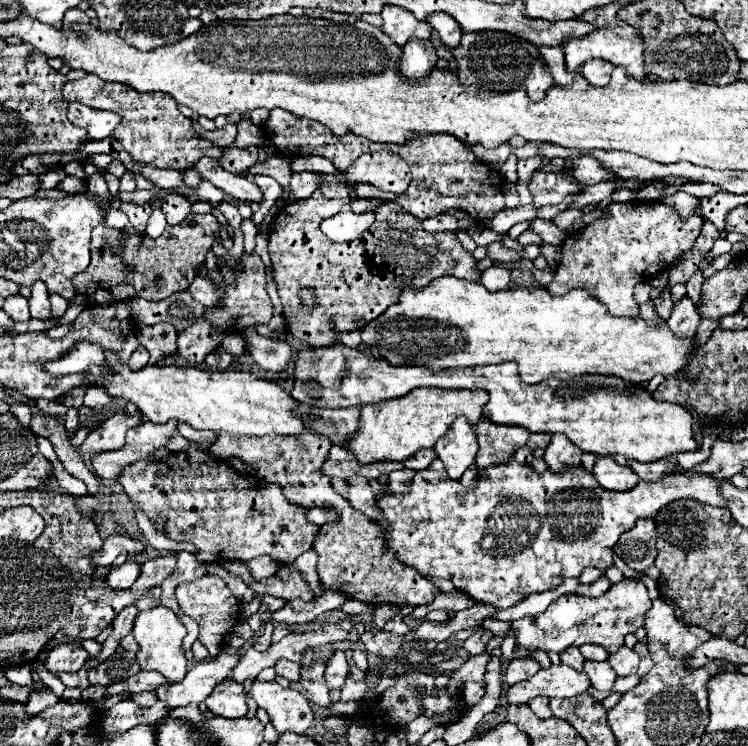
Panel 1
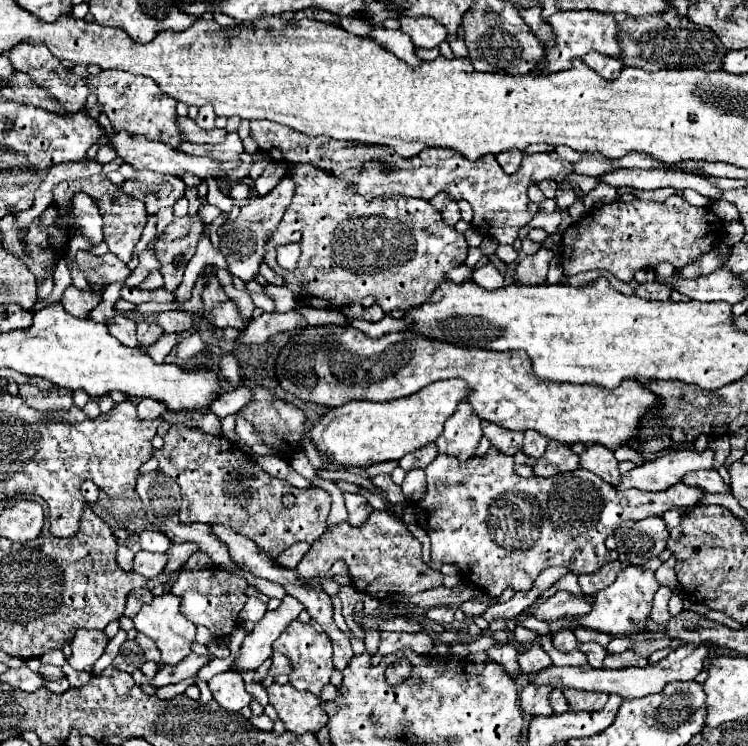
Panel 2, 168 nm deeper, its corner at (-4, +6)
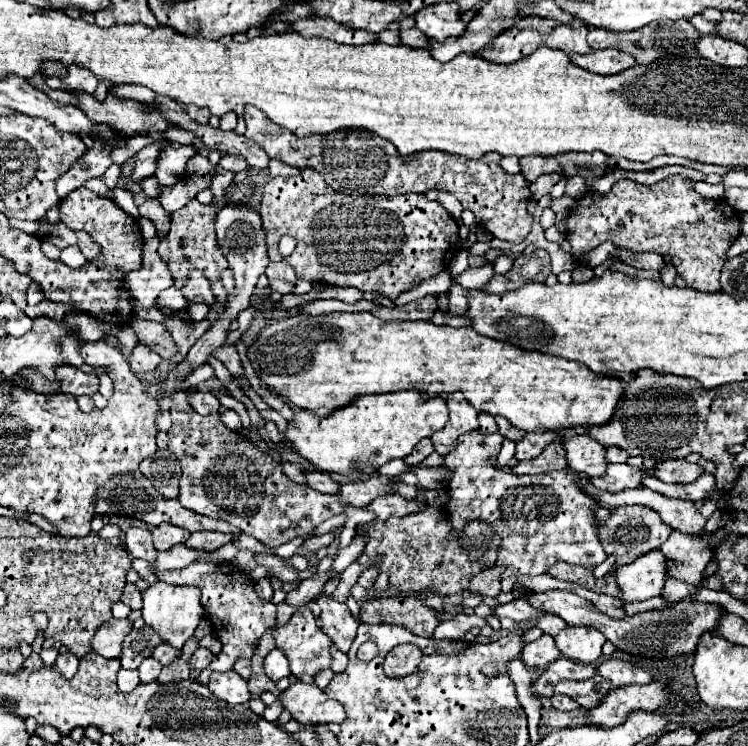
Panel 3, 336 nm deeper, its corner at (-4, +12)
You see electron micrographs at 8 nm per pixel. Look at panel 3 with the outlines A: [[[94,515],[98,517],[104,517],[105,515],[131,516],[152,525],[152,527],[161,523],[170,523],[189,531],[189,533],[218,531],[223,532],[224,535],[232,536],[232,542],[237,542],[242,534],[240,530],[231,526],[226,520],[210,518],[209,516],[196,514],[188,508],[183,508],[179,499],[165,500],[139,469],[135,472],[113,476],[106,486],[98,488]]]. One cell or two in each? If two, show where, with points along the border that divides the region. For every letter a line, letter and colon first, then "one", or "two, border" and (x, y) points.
A: one

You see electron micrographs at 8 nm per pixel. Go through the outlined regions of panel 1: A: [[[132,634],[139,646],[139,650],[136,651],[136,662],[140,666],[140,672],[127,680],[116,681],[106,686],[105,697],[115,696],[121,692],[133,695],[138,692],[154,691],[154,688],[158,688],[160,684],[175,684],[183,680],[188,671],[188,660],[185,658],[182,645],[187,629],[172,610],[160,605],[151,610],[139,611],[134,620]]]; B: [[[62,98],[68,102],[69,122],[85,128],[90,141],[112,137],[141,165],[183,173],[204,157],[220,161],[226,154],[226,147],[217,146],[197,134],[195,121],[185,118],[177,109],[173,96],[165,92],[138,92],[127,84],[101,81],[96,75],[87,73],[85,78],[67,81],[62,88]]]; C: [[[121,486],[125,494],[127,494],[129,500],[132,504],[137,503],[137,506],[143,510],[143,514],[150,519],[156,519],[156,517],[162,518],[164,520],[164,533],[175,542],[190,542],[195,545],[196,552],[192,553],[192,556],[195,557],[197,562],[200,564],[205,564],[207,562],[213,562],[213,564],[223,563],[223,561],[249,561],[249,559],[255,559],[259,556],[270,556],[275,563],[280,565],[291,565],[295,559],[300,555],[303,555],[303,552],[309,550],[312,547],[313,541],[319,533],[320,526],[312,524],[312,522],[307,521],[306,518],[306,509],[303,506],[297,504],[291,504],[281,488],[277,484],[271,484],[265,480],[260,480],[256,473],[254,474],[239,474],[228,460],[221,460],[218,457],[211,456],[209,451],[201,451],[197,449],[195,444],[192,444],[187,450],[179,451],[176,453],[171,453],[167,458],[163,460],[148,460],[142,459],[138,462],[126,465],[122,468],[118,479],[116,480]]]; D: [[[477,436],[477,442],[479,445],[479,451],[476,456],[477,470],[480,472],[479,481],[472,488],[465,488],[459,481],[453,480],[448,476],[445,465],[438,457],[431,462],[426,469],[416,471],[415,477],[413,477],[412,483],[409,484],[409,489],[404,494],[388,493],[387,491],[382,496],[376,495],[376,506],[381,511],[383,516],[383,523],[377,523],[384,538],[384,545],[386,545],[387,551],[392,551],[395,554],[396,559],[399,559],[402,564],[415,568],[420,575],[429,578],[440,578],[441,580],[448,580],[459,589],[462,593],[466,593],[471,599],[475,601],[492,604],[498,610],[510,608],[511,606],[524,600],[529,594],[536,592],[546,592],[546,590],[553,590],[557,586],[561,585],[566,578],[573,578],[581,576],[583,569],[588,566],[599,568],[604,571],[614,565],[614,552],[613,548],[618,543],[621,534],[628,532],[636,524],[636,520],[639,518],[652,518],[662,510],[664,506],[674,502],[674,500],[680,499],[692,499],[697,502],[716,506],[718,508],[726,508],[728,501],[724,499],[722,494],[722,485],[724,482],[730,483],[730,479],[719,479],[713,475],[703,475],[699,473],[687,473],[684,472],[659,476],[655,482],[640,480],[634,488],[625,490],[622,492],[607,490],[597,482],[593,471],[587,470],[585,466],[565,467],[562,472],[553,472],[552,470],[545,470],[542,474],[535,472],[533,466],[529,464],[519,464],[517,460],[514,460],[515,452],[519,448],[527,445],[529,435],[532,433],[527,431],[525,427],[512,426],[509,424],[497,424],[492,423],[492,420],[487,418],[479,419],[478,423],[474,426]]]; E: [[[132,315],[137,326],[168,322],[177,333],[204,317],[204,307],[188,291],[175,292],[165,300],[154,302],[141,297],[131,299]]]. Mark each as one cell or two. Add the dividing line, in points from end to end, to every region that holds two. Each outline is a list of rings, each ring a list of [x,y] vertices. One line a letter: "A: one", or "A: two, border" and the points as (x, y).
A: two, border (140, 669), (155, 669), (168, 682)
B: two, border (68, 103), (78, 100), (87, 106), (114, 111), (119, 122), (112, 136)
C: one
D: two, border (513, 459), (486, 467), (480, 473)
E: one

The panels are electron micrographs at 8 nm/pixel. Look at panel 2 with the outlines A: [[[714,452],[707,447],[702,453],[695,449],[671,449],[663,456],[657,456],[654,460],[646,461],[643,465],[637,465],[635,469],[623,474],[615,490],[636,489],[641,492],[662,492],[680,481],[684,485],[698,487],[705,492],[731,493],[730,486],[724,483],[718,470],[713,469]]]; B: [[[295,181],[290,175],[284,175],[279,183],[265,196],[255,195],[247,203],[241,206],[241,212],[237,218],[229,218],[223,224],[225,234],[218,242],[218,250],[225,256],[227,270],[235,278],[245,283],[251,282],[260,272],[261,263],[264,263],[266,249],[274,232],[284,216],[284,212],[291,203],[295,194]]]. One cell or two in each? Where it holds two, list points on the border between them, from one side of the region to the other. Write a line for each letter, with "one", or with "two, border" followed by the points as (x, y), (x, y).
A: two, border (712, 469), (696, 469), (688, 472), (682, 480)
B: one

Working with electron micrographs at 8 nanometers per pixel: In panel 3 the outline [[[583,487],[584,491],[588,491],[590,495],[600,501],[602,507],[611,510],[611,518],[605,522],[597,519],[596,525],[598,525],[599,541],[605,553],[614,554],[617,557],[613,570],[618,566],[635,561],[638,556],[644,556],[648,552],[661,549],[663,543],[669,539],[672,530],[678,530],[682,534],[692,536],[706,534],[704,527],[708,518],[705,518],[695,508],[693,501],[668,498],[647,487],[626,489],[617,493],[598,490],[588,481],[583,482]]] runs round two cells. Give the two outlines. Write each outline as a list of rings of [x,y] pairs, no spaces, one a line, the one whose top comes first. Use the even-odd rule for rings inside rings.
[[[588,481],[583,482],[583,487],[584,491],[596,497],[605,509],[612,510],[623,505],[644,505],[658,512],[660,518],[672,530],[692,536],[706,534],[704,527],[708,518],[695,508],[693,501],[668,498],[647,487],[626,489],[617,493],[598,490]]]
[[[623,505],[611,510],[611,518],[608,521],[597,519],[599,541],[605,553],[614,554],[616,560],[614,569],[618,566],[629,564],[644,556],[648,552],[661,549],[663,543],[669,539],[672,529],[664,523],[658,512],[644,505]]]

